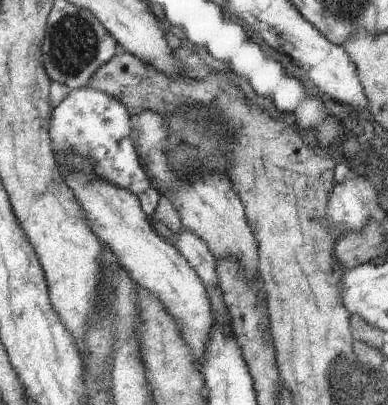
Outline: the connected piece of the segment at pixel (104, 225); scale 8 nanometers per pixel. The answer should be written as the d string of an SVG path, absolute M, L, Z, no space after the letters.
M61 172L61 176L85 208L91 230L97 234L101 244L109 248L109 252L115 256L115 262L129 274L129 278L139 288L147 290L147 294L155 298L159 306L163 306L165 314L171 316L181 340L185 342L187 350L191 350L195 370L201 374L201 362L205 358L205 350L209 348L215 320L207 288L203 286L193 266L189 266L187 258L183 258L183 254L173 246L173 242L159 238L155 230L151 230L151 226L145 222L145 214L139 206L139 200L133 194L129 194L127 190L119 190L107 182L95 182L81 174L65 176L65 172Z

